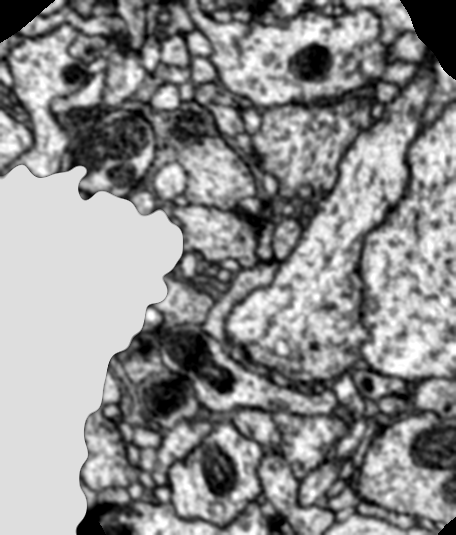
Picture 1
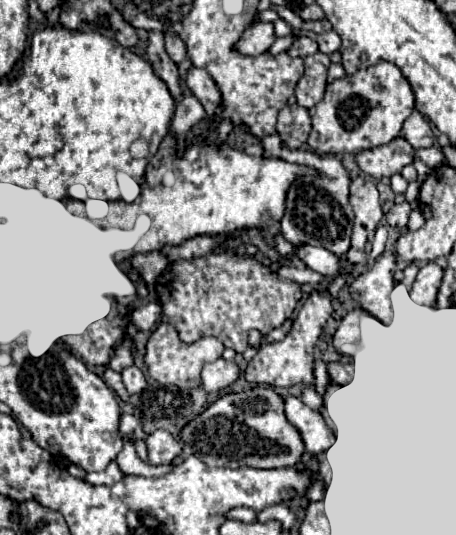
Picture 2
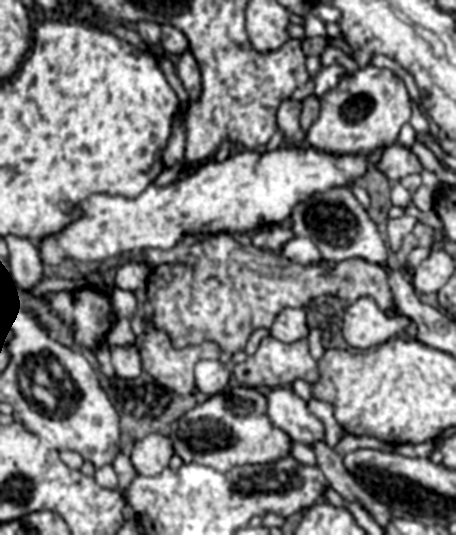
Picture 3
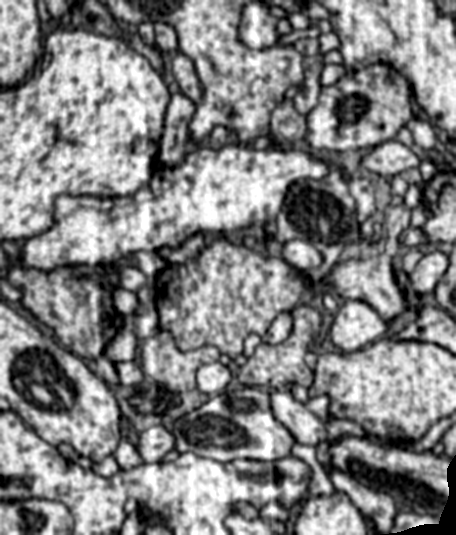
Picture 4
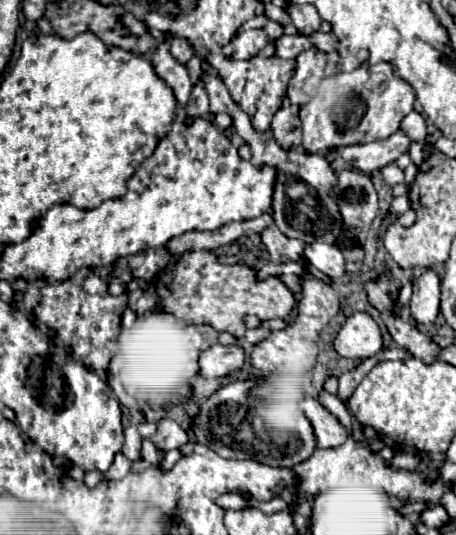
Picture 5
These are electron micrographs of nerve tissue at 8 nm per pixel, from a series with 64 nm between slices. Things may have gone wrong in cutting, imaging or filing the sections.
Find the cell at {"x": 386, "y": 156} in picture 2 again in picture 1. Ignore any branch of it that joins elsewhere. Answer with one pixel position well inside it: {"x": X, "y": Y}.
{"x": 177, "y": 443}

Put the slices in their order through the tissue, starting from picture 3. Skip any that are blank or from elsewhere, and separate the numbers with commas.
3, 4, 2, 5, 1

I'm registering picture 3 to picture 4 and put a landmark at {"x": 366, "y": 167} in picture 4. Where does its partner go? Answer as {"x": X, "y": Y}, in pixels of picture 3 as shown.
{"x": 368, "y": 171}

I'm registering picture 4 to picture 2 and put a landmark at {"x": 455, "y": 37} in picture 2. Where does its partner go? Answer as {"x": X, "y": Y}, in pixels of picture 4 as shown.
{"x": 452, "y": 39}

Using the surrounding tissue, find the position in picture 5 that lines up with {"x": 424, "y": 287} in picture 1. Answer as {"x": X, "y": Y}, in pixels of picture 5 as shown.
{"x": 74, "y": 136}

